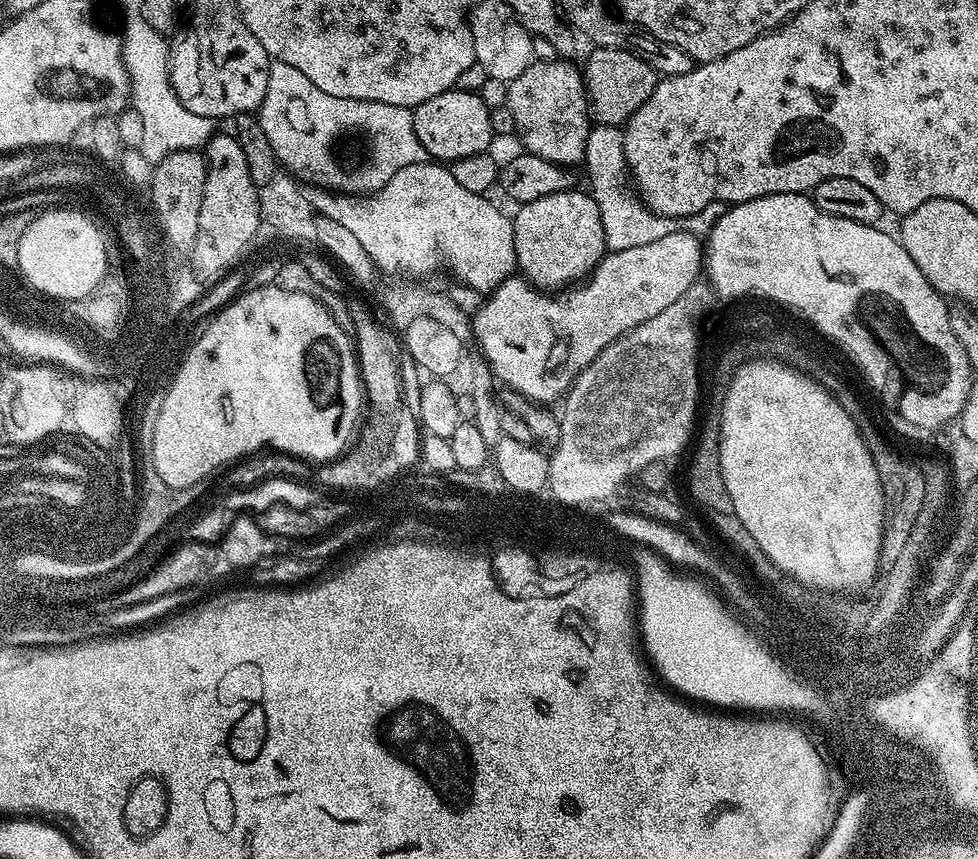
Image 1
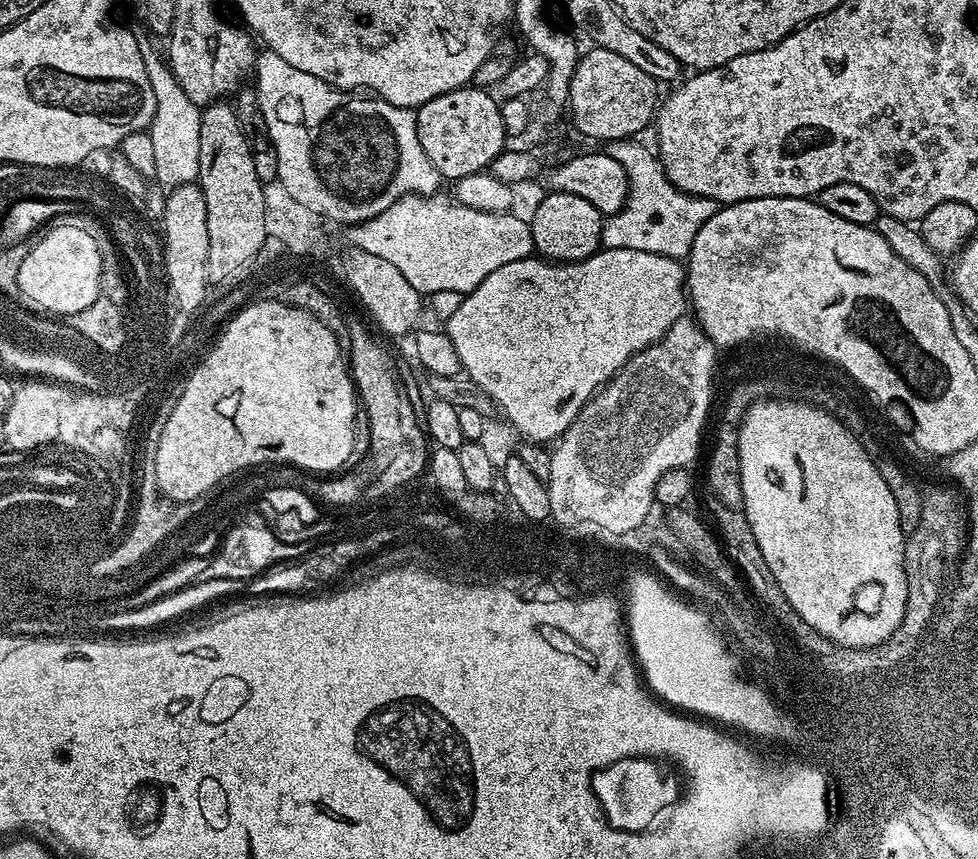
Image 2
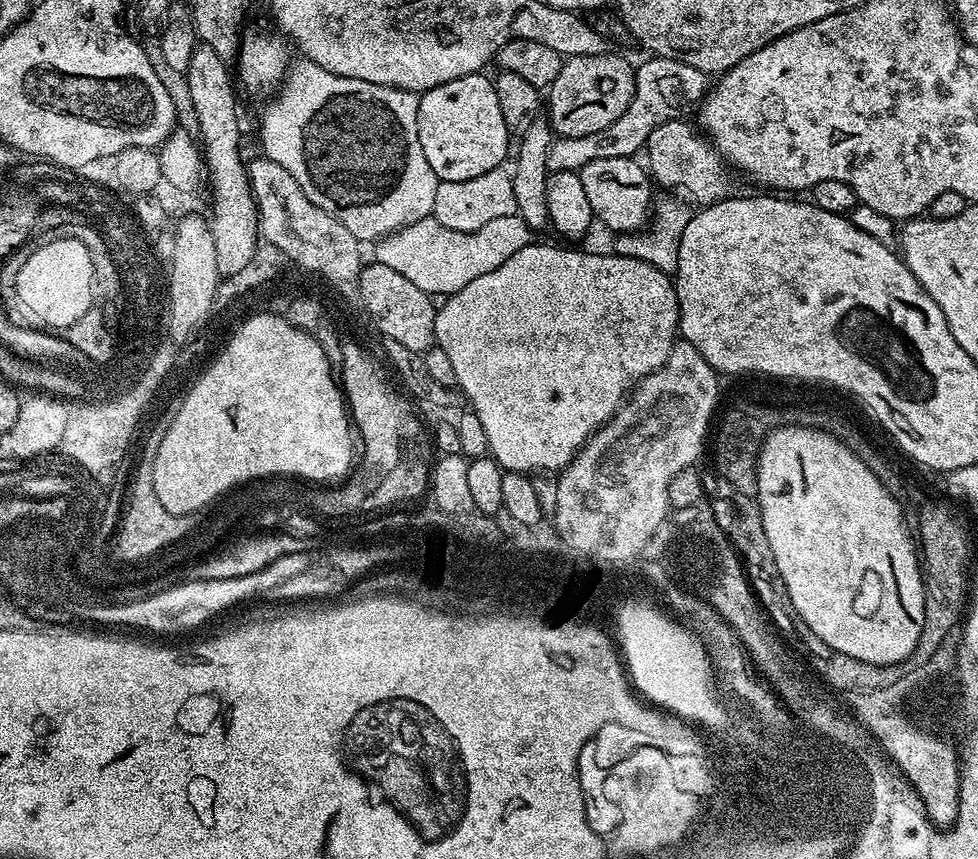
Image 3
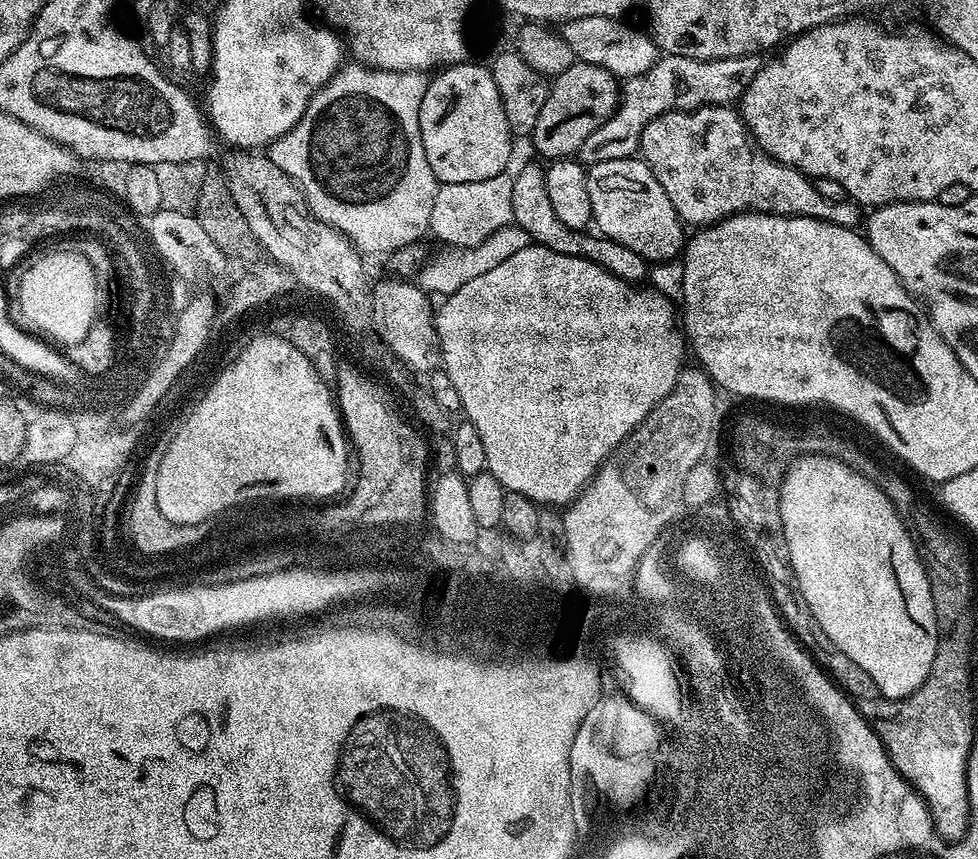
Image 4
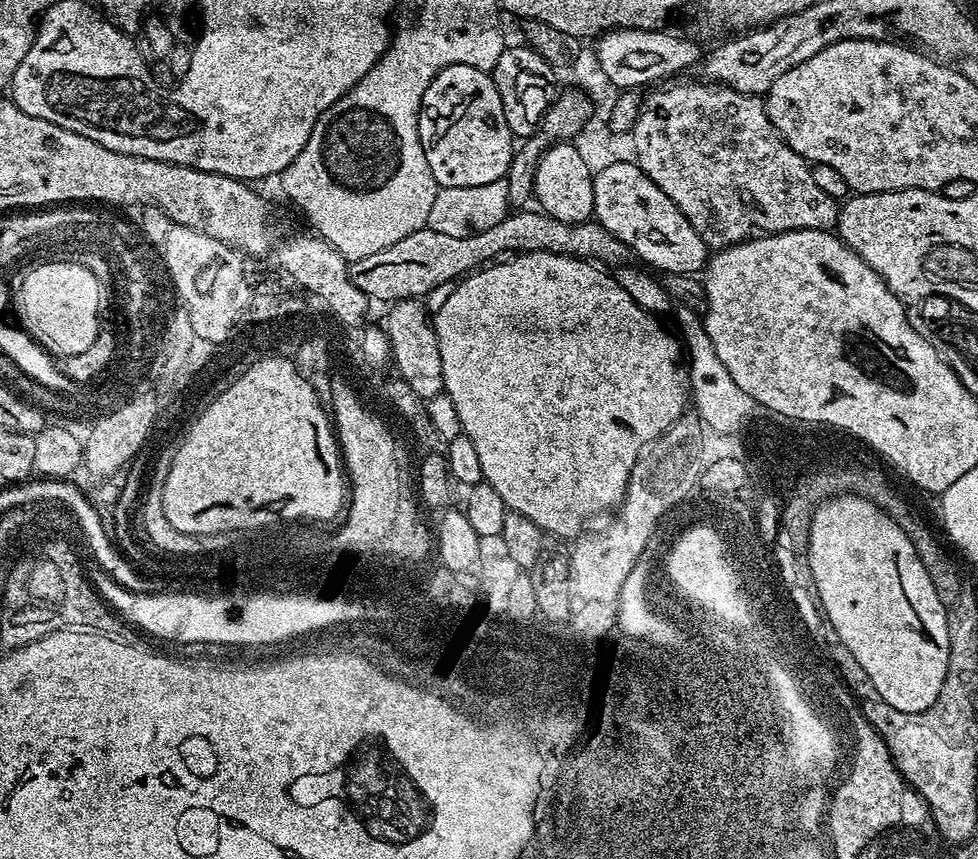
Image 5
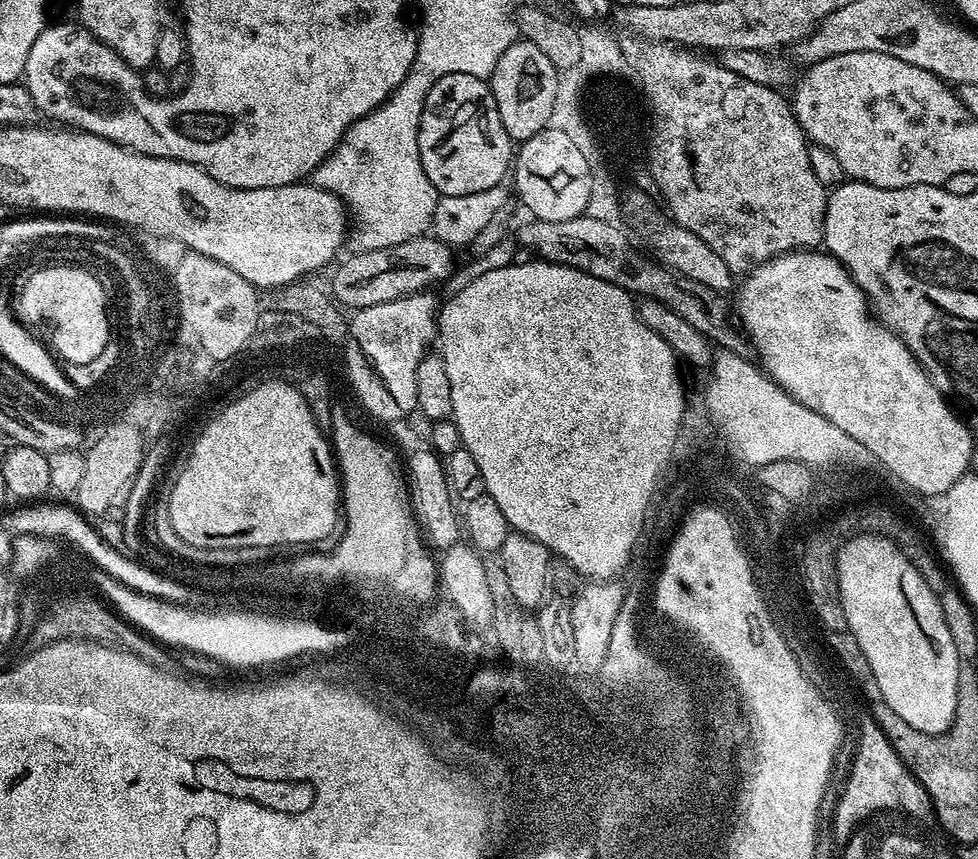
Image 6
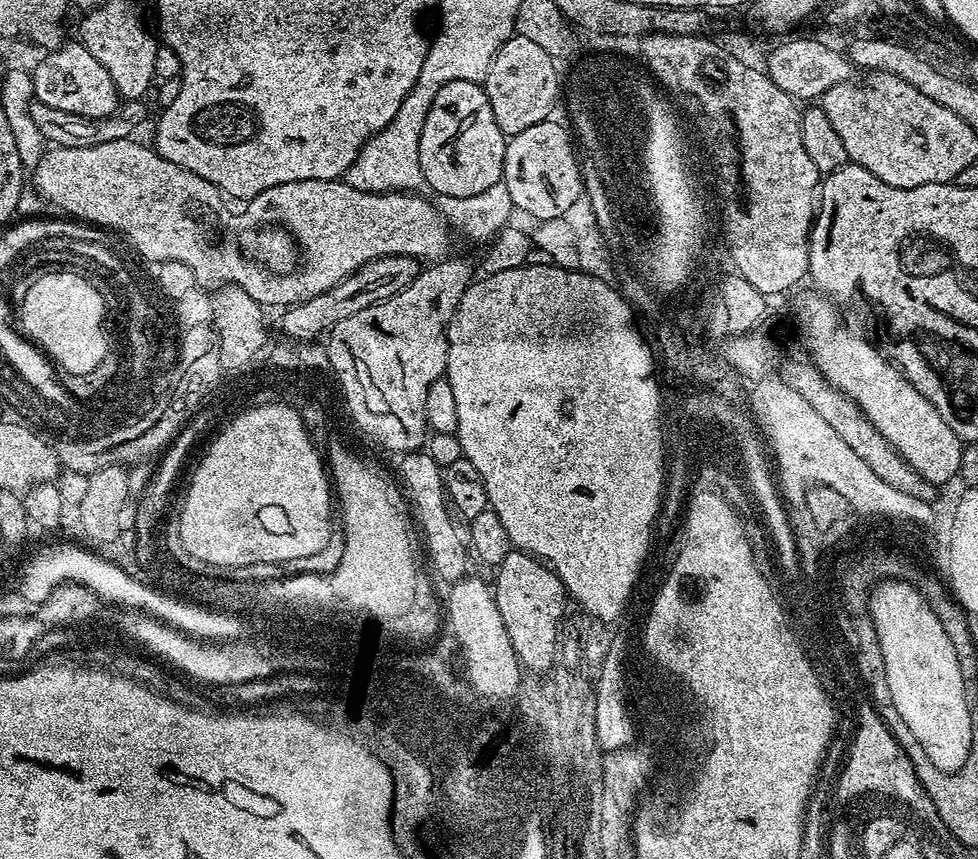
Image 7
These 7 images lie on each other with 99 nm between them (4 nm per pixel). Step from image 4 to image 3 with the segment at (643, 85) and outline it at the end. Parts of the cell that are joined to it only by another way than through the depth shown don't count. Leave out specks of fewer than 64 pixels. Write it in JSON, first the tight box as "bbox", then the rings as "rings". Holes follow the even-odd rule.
{"bbox":[546,55,710,173],"rings":[[[649,55],[639,65],[635,65],[633,100],[629,108],[616,122],[611,122],[604,130],[582,137],[559,137],[553,139],[546,154],[549,173],[579,172],[587,163],[602,158],[635,157],[636,151],[648,143],[650,134],[658,130],[668,120],[687,117],[688,111],[699,109],[710,91],[709,73],[698,70],[674,56]]]}

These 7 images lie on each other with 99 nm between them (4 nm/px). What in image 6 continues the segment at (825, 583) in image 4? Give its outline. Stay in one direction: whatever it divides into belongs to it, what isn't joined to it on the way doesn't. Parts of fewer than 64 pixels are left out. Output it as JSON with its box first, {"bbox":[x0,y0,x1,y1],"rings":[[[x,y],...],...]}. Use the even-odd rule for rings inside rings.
{"bbox":[837,534,959,737],"rings":[[[856,534],[845,541],[837,554],[837,588],[840,591],[840,611],[842,613],[843,623],[846,628],[852,632],[852,640],[862,650],[870,670],[874,674],[874,682],[878,682],[880,691],[880,700],[887,711],[893,712],[903,722],[908,724],[914,730],[922,731],[926,735],[942,737],[948,731],[952,720],[952,710],[958,700],[958,674],[959,674],[959,656],[958,650],[954,646],[954,638],[950,634],[950,626],[946,626],[946,618],[942,614],[942,606],[930,590],[926,578],[915,568],[904,552],[900,552],[895,544],[886,537],[875,534]]]}

